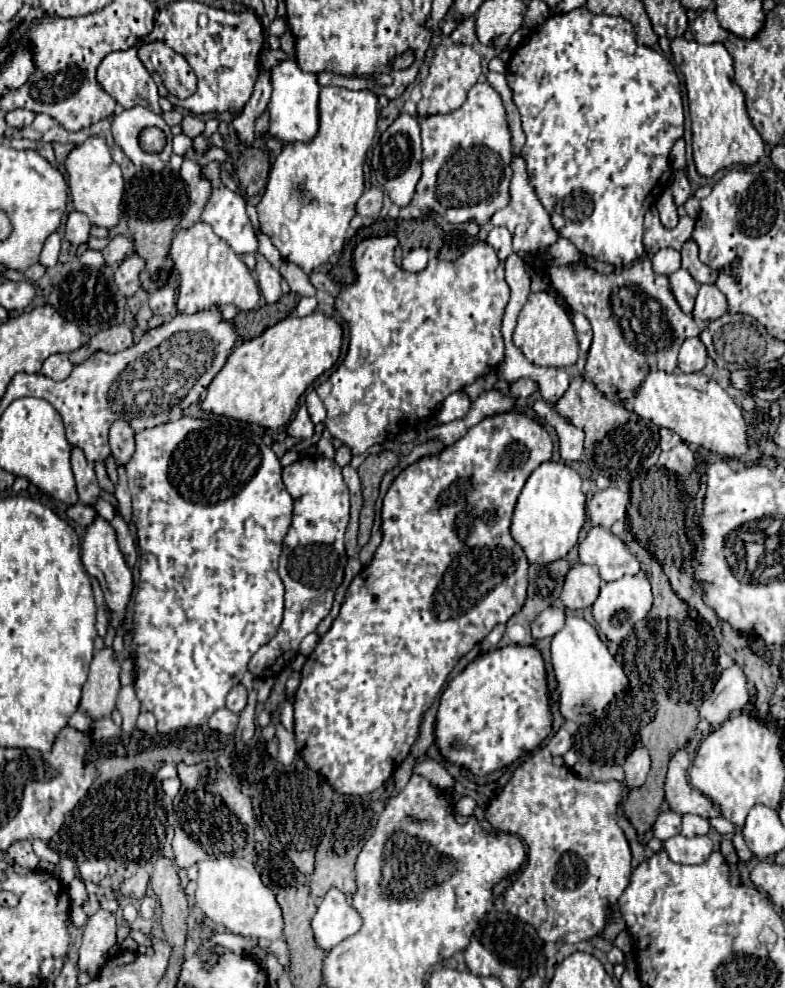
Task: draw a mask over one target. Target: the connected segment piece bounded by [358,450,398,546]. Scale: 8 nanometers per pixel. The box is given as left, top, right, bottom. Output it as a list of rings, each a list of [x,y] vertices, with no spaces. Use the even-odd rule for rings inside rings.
[[[384,450],[380,454],[370,454],[358,468],[360,482],[362,482],[362,494],[364,494],[364,508],[360,512],[360,534],[358,544],[366,546],[370,540],[370,530],[374,522],[374,504],[378,498],[378,486],[386,470],[392,470],[398,464],[398,456],[390,450]]]

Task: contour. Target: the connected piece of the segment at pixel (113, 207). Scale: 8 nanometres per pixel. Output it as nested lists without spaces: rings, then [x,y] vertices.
[[[92,136],[84,144],[76,146],[66,158],[68,170],[68,186],[72,192],[72,204],[78,212],[86,214],[94,226],[114,228],[120,220],[120,204],[124,196],[124,180],[120,166],[112,160],[110,148],[106,146],[104,138]]]

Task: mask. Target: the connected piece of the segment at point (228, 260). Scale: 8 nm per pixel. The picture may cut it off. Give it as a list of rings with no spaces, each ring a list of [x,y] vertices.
[[[196,222],[188,230],[178,230],[172,240],[170,256],[180,274],[180,288],[178,288],[180,314],[196,314],[212,306],[224,308],[228,304],[234,304],[238,310],[258,308],[260,292],[254,276],[248,272],[242,258],[236,256],[232,248],[212,232],[210,224]]]

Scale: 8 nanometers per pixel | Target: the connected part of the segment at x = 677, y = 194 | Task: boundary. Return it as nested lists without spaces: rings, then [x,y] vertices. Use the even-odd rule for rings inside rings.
[[[676,172],[673,178],[674,180],[672,180],[670,190],[672,190],[674,202],[680,206],[680,204],[684,204],[684,202],[690,198],[692,190],[690,190],[690,182],[688,182],[688,178],[686,178],[686,174],[684,174],[684,172]]]

